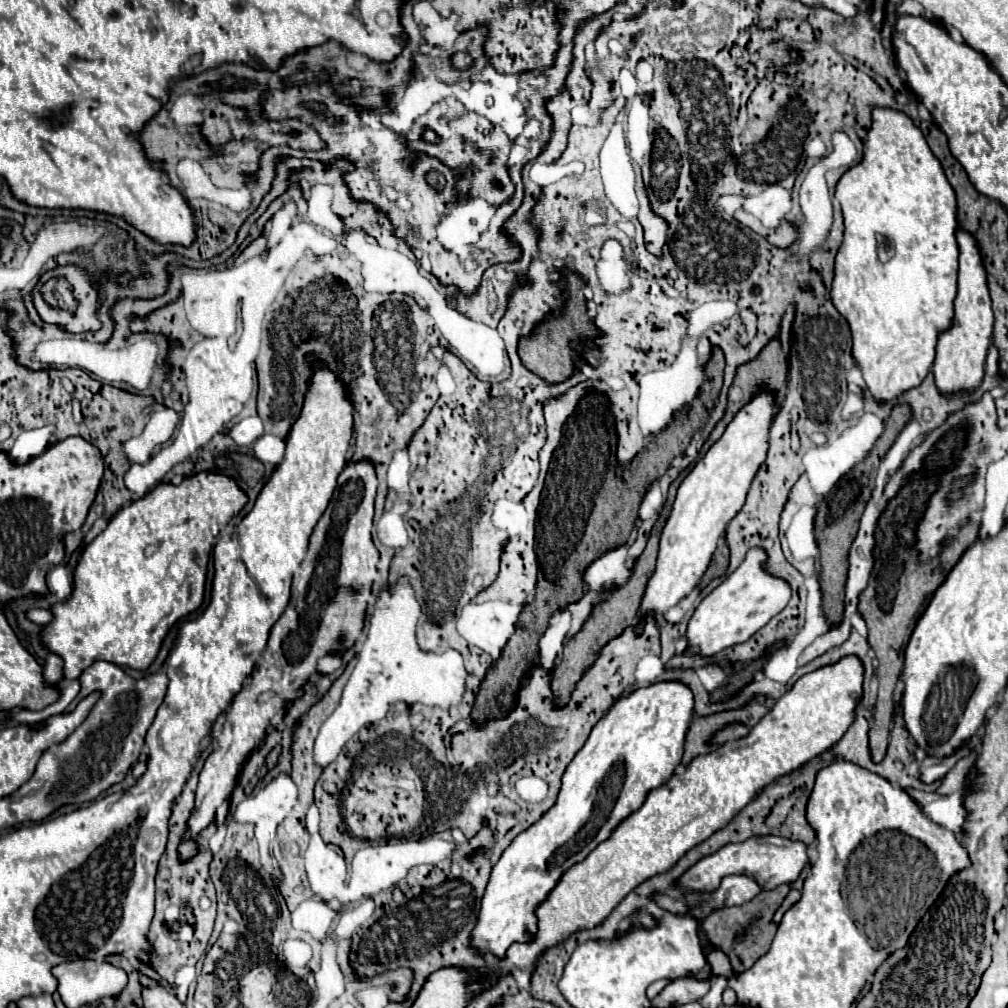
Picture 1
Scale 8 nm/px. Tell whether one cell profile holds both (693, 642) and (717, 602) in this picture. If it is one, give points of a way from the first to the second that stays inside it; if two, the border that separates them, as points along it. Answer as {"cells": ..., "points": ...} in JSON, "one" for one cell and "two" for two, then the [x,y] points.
{"cells":"one","points":[[708,623]]}

